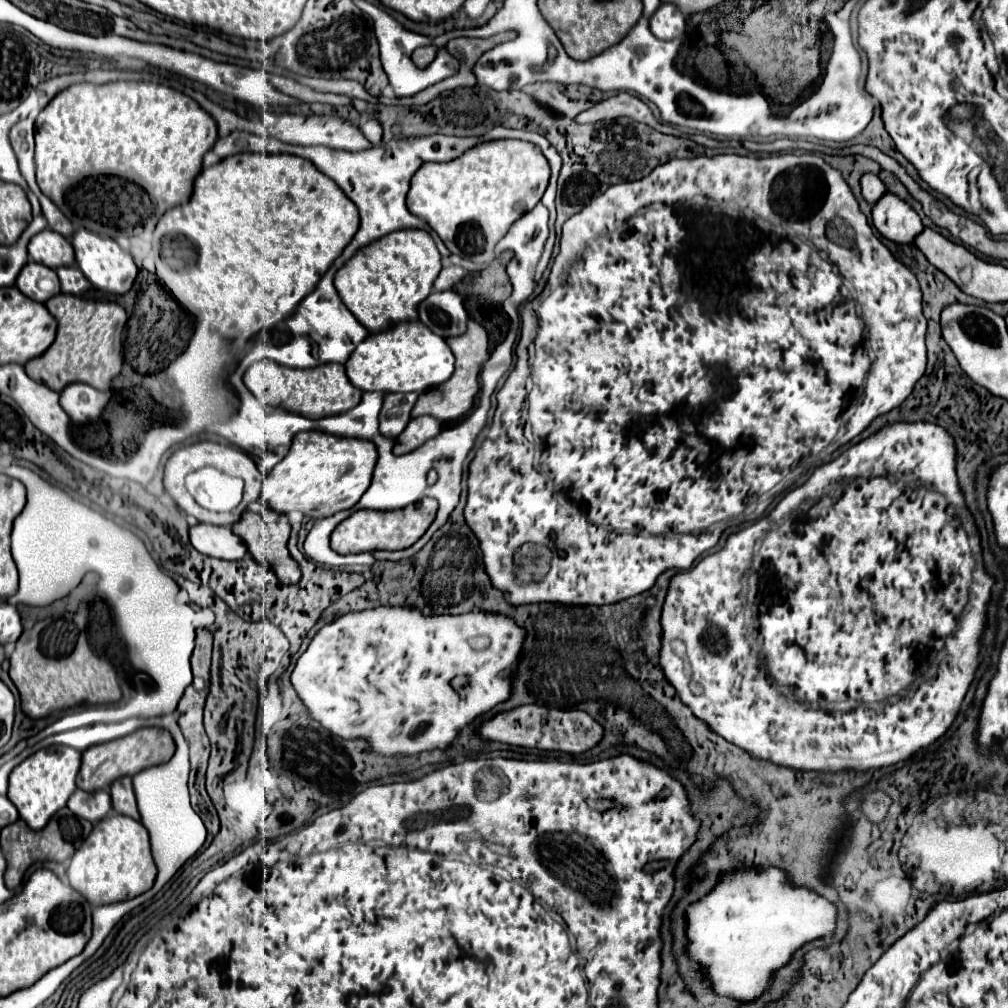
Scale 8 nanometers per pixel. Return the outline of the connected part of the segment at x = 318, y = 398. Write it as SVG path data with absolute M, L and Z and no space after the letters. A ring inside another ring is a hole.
M262 359L246 371L244 385L256 395L260 403L272 407L284 407L292 413L310 419L320 419L320 417L348 411L356 403L360 403L362 397L362 391L358 391L350 383L350 379L346 377L346 369L340 363L324 363L312 369L292 369L292 367L278 365L276 361L270 359Z

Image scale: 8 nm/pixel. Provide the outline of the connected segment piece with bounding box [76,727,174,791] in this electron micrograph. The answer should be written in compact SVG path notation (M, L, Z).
M144 727L138 729L126 737L108 741L108 743L100 743L94 747L88 747L82 753L82 767L78 771L78 779L76 785L84 791L98 791L98 789L108 789L112 785L112 781L116 781L118 777L124 775L136 775L138 771L152 767L152 765L160 765L166 763L170 757L174 755L174 741L172 735L164 729L156 729L156 727Z

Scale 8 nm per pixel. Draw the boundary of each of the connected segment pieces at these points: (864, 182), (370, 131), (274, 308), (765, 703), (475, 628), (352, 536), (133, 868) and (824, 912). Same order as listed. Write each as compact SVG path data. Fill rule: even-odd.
M864 173L860 179L860 185L862 185L862 195L868 203L876 203L886 193L884 183L874 173Z
M370 119L366 125L362 125L362 131L364 131L366 139L370 139L372 145L382 143L382 125L376 119Z
M238 153L238 155L222 159L220 163L212 165L212 167L204 167L202 173L194 181L192 199L184 205L168 209L162 215L162 219L158 221L156 231L154 231L154 239L160 245L160 257L162 257L162 263L156 271L156 275L158 275L158 281L164 287L168 287L172 291L172 295L192 315L196 315L196 317L214 315L214 325L218 327L218 331L226 339L252 337L252 335L260 333L262 329L274 327L278 321L288 319L294 313L296 305L308 293L314 291L320 277L326 273L326 269L332 265L332 261L342 253L342 249L350 243L350 239L358 231L358 223L360 223L360 217L358 217L356 205L344 195L344 191L340 191L340 187L328 175L320 173L308 159L302 159L302 157L296 157L296 155L276 155L276 153Z
M932 423L888 425L882 431L878 431L876 435L872 435L872 437L860 441L858 445L850 447L848 451L844 451L832 463L816 469L814 475L802 487L785 493L766 519L757 520L749 524L746 529L742 529L740 533L732 535L722 551L704 557L694 569L678 573L672 579L670 589L668 589L668 599L664 601L662 655L660 655L662 661L660 663L664 667L668 681L674 685L678 697L692 709L692 713L698 719L706 721L710 725L710 729L716 731L718 735L722 735L726 741L742 747L744 751L752 753L754 757L760 757L760 759L766 759L766 761L772 761L772 763L784 765L784 767L804 769L804 771L878 769L878 767L886 767L886 765L904 761L918 749L922 749L922 747L934 743L938 737L942 737L946 733L946 729L952 725L952 721L960 709L960 703L968 691L968 685L974 679L974 671L976 671L978 655L980 655L984 609L990 599L990 587L992 587L992 579L986 575L984 569L981 539L973 517L965 505L958 477L954 471L954 459L956 459L956 451L952 451L952 439L948 439L948 433L942 427L936 427ZM806 503L810 507L808 517L802 521L792 521L790 515L794 515ZM952 508L958 512L957 516L964 518L962 528L968 537L960 529L960 521L956 517L956 511ZM758 539L762 541L762 545L754 559L754 543ZM744 601L748 607L758 609L756 611L756 629L758 629L756 639L760 643L760 649L754 647L754 639L752 639L754 635L746 627L744 609L742 609ZM964 627L968 627L968 653L960 655L958 659L952 659L954 647L958 647L958 631L964 631ZM774 681L786 683L792 689L792 695L784 695L782 691L778 691ZM840 703L850 703L854 709L850 713L846 713L840 709Z
M376 607L360 613L346 613L338 617L336 621L324 625L312 639L310 647L300 655L294 671L292 671L292 685L298 691L302 703L308 707L312 719L316 719L324 729L328 729L332 735L338 735L342 739L366 739L372 747L372 751L380 755L414 755L428 749L446 749L458 731L472 723L478 715L490 711L498 703L508 699L508 679L502 677L502 673L516 661L516 655L520 651L520 643L524 641L524 631L512 623L512 619L502 615L490 615L482 611L472 611L466 615L440 615L440 617L424 617L416 609L408 607Z
M422 499L414 505L408 505L404 509L394 511L372 511L362 509L354 511L348 519L344 519L334 531L332 531L332 549L338 553L364 553L364 551L376 551L376 549L388 549L398 551L414 545L430 527L438 511L438 503L434 499Z
M120 813L104 817L94 825L88 839L72 856L67 875L70 885L76 887L76 891L80 891L92 905L108 905L142 895L156 879L156 863L150 853L146 827Z
M744 869L730 873L716 885L710 895L702 901L690 905L688 909L688 937L690 937L690 955L700 965L702 961L706 971L714 979L714 987L718 993L732 995L736 999L748 1001L754 999L756 993L762 993L770 973L784 965L796 947L804 945L810 939L818 939L822 935L832 933L836 927L836 907L828 903L824 897L818 897L802 887L792 887L780 869Z

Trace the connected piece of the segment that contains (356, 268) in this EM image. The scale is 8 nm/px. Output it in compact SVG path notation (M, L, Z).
M400 229L358 249L356 255L336 271L334 287L354 317L370 333L378 333L402 321L418 319L418 305L432 293L440 267L440 253L428 231Z

